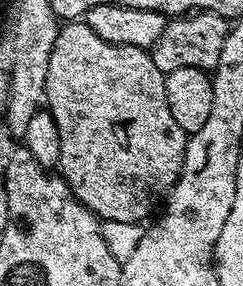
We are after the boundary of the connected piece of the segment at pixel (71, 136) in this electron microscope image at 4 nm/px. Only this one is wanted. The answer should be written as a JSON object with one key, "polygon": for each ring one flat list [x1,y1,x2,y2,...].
{"polygon":[[84,22,62,23,57,29,55,46,51,46,51,62,47,62,45,104,49,113,54,116,55,125,59,128,59,175,67,182,67,186,75,194,77,201,83,206,87,206,87,210,95,213,100,221,110,220,111,222,131,222,132,224,148,221,154,215,153,207,157,203,158,207,168,197,170,190,173,189,173,183,179,178,187,139,187,133,183,130,183,126,179,126,175,122,175,117,171,115,171,110,167,106,165,73,159,70,159,66,155,66,152,55,143,48,107,42,103,38,99,38,99,34,95,34,95,30,91,30,91,26,87,26]]}

